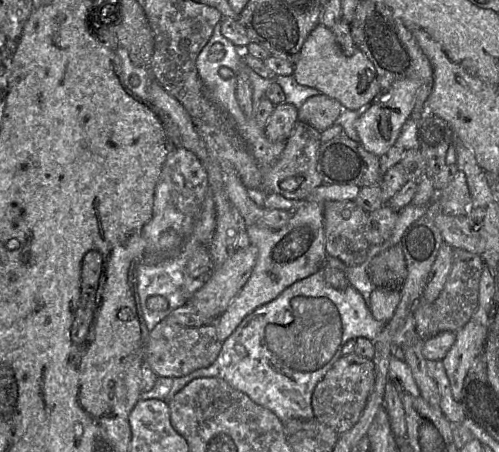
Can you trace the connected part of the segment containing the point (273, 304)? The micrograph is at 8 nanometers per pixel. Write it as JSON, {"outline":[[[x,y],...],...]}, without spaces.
{"outline":[[[322,269],[313,273],[312,275],[298,280],[292,285],[284,289],[276,298],[270,302],[256,308],[250,314],[248,314],[239,326],[230,334],[230,336],[223,342],[222,348],[216,360],[208,367],[197,369],[188,375],[182,377],[173,378],[172,387],[166,398],[167,401],[178,393],[184,386],[196,378],[200,377],[217,377],[228,382],[235,389],[248,395],[257,404],[268,408],[274,414],[276,414],[283,422],[289,419],[313,419],[314,412],[312,408],[312,395],[317,383],[324,377],[326,372],[333,366],[333,364],[342,356],[342,348],[346,342],[350,339],[357,339],[359,337],[365,337],[372,340],[379,335],[383,330],[387,322],[377,321],[371,310],[367,307],[365,300],[360,292],[349,285],[346,289],[336,289],[327,283],[323,276]]]}

